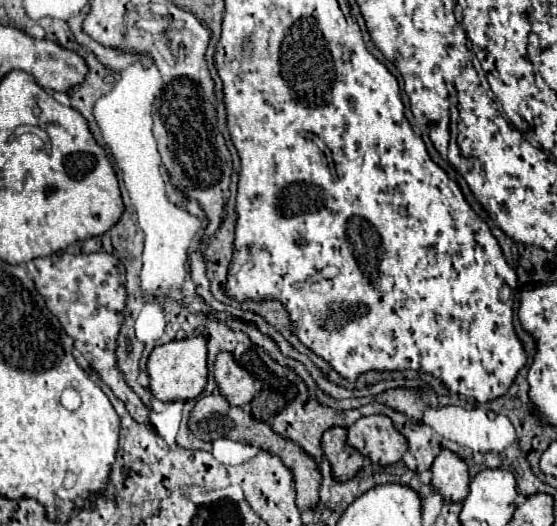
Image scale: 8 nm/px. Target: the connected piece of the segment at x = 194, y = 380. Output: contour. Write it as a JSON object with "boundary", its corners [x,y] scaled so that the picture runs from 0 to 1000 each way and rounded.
{"boundary":[[[345,639],[334,646],[309,646],[302,654],[280,658],[262,692],[262,707],[269,719],[266,741],[291,764],[320,764],[320,760],[348,760],[363,749],[373,719],[370,700],[370,646],[363,639]]]}

